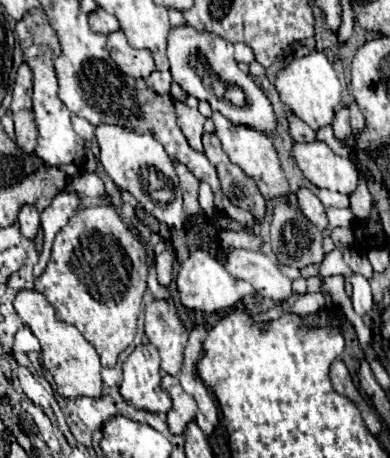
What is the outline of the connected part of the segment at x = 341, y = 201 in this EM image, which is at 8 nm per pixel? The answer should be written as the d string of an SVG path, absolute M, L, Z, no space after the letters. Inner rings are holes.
M322 189L320 193L318 193L318 197L320 197L320 201L326 205L326 207L350 207L350 203L348 203L348 197L346 195L342 195L342 193L332 193L332 191L328 191L328 189Z

